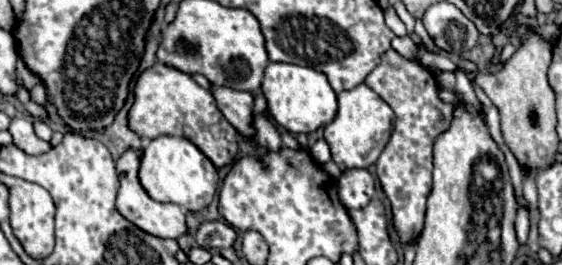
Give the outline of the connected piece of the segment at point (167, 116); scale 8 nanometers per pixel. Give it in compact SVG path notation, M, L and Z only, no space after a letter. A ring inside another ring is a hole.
M158 61L142 71L134 83L134 103L128 111L128 127L142 139L154 139L160 135L186 137L214 163L216 169L230 165L238 153L240 135L216 109L212 93L202 89L190 75ZM184 109L192 109L196 115L186 115Z

